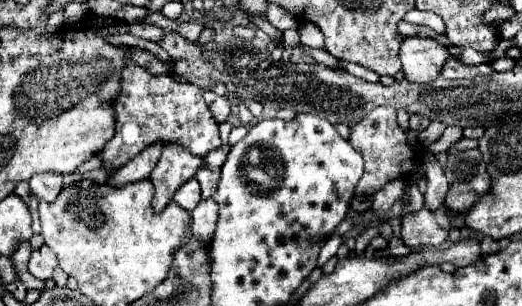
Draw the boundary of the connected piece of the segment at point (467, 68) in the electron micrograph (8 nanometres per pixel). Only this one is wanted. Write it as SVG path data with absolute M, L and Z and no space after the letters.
M448 57L442 69L442 75L448 79L472 79L476 76L490 76L493 73L491 64L464 65L456 57Z

